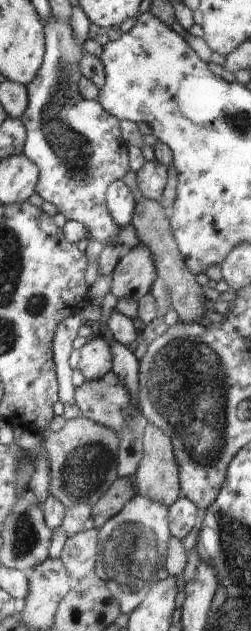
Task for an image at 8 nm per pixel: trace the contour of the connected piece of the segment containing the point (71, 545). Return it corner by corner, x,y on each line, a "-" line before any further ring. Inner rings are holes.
82,530
65,542
60,560
75,582
95,573
98,530

